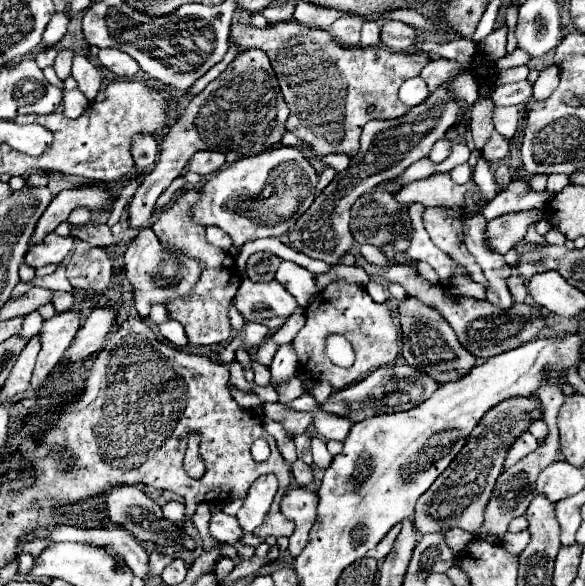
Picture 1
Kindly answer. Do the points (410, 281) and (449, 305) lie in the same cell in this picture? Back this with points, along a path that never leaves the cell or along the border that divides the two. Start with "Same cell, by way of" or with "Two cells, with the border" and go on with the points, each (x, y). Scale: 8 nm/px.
Same cell, by way of (445, 305)

